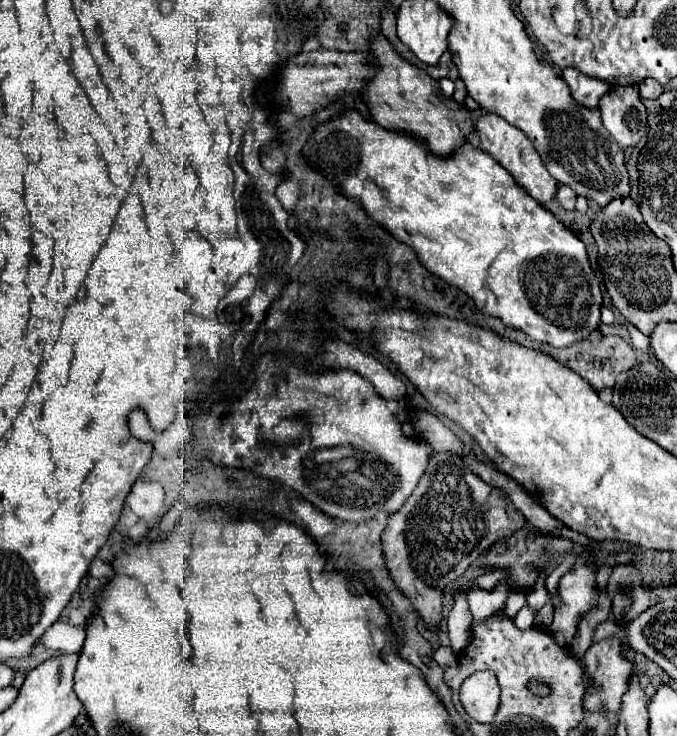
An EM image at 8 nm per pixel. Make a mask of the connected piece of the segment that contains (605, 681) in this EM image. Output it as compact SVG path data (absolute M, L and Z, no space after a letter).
M614 638L600 640L590 646L590 650L584 656L586 664L586 674L592 682L592 686L586 690L582 698L582 708L586 712L612 712L616 718L620 716L620 702L622 696L628 692L630 686L630 676L632 676L632 662L622 656L622 644Z

